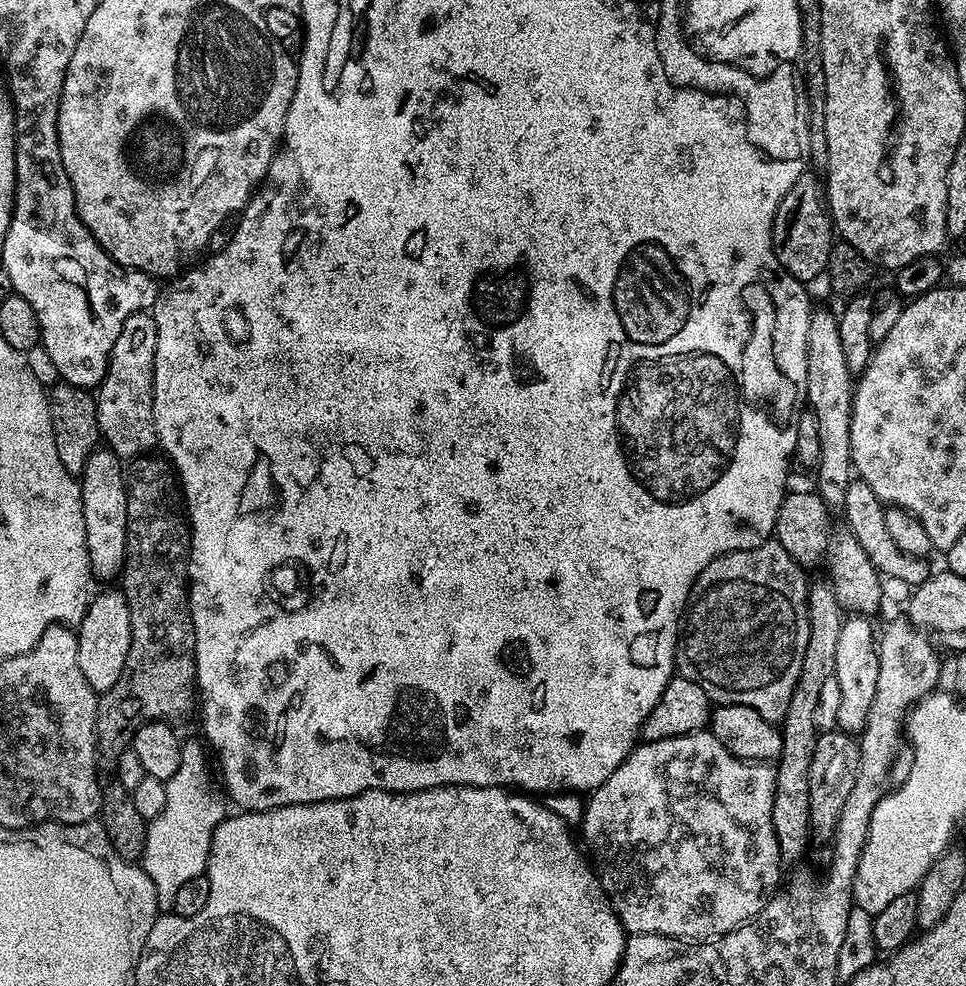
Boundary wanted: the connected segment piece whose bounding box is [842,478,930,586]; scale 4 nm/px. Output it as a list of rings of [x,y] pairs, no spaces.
[[[853,479],[846,490],[846,498],[844,499],[844,507],[842,515],[848,523],[847,531],[858,542],[858,546],[862,546],[862,550],[866,550],[866,558],[870,558],[870,562],[876,567],[881,577],[892,580],[901,580],[907,586],[915,586],[926,582],[930,575],[929,561],[923,556],[911,556],[902,550],[898,550],[898,546],[894,543],[894,538],[890,538],[890,534],[886,531],[886,518],[884,517],[885,505],[881,504],[880,499],[874,494],[874,490],[870,490],[870,486],[866,486],[866,482],[862,479]]]

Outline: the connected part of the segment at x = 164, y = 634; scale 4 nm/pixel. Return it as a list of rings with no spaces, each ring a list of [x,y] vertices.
[[[145,454],[136,457],[126,468],[126,487],[128,497],[126,498],[126,550],[124,551],[124,567],[122,569],[122,591],[128,600],[130,614],[130,630],[132,631],[132,645],[130,646],[129,656],[126,658],[125,668],[122,670],[121,677],[110,690],[99,697],[96,706],[96,750],[97,753],[104,752],[109,758],[115,757],[121,752],[129,751],[132,747],[134,734],[142,726],[146,726],[155,720],[165,722],[177,722],[188,711],[193,711],[194,705],[198,700],[198,689],[196,686],[196,639],[192,630],[192,616],[188,612],[188,585],[186,583],[186,565],[188,563],[188,545],[190,543],[190,525],[186,515],[185,505],[182,503],[182,489],[176,475],[176,469],[163,455]]]

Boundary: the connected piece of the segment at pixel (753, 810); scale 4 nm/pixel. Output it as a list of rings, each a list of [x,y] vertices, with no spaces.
[[[711,731],[691,732],[685,736],[662,738],[637,743],[631,754],[587,797],[584,806],[583,843],[588,843],[587,851],[592,851],[594,871],[600,877],[602,890],[612,903],[616,917],[620,920],[625,933],[634,936],[672,936],[675,940],[685,942],[703,942],[718,936],[725,936],[736,928],[742,927],[756,917],[768,904],[770,897],[777,891],[776,875],[782,869],[778,842],[774,838],[774,790],[776,789],[776,769],[771,763],[762,760],[740,760],[718,738],[714,738]]]

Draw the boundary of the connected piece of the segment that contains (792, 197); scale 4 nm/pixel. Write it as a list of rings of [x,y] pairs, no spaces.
[[[819,175],[800,176],[798,182],[786,190],[776,211],[772,223],[772,252],[795,280],[809,282],[825,275],[833,243],[834,225],[828,213],[825,185]]]

